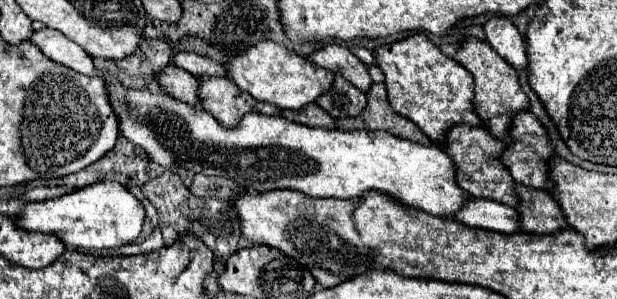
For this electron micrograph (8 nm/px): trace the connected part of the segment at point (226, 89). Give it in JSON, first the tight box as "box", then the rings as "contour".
{"box":[200,78,282,128],"contour":[[[200,78],[200,94],[204,100],[202,108],[212,114],[224,128],[238,126],[242,116],[248,112],[260,112],[268,116],[282,114],[282,110],[276,106],[250,98],[250,94],[238,90],[238,86],[234,86],[234,82],[228,78]]]}

